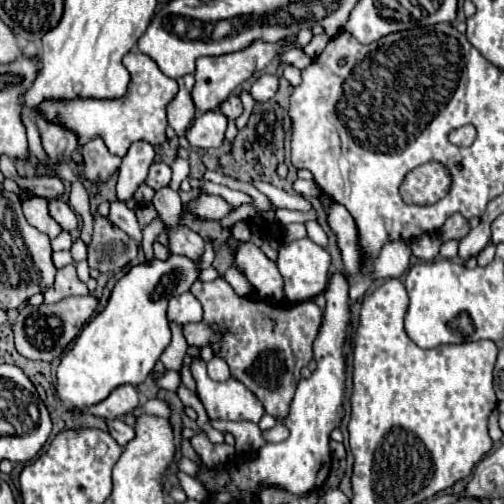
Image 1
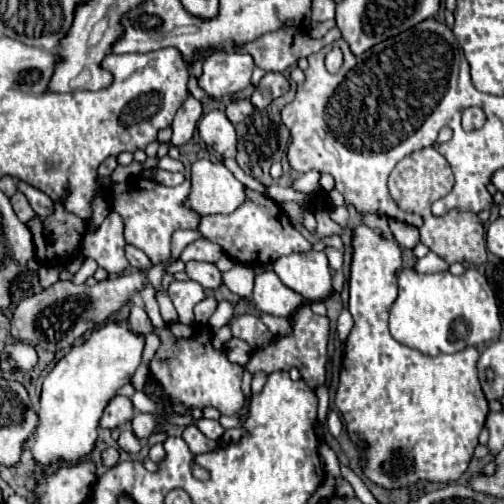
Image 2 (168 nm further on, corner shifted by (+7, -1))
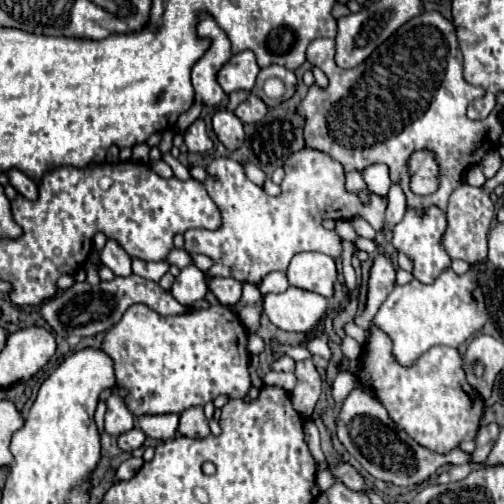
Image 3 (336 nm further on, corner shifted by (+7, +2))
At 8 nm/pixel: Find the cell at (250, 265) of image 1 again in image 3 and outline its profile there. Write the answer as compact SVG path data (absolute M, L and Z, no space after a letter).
M288 286L280 294L264 294L264 314L270 322L288 332L310 332L328 312L328 300L320 294Z

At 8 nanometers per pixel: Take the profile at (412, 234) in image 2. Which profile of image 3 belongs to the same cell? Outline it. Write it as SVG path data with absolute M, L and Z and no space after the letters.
M374 164L370 168L366 168L362 172L368 188L378 194L380 198L386 198L388 196L388 190L390 190L390 176L388 176L388 168L384 168L384 164Z

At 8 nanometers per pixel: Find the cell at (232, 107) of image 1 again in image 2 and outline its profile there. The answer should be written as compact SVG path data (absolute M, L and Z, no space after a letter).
M240 99L240 101L232 101L228 107L226 107L226 117L236 125L240 123L242 119L246 119L250 113L252 113L254 105L248 101L248 99Z

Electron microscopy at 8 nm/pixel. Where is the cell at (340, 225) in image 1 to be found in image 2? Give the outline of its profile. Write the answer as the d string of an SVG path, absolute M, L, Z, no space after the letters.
M366 225L354 229L354 261L350 275L350 313L354 317L354 329L346 341L336 407L344 417L350 439L364 439L368 443L368 449L362 451L366 477L386 489L410 487L416 481L458 481L458 477L468 469L488 415L488 401L482 393L476 371L480 353L474 347L466 347L464 351L452 355L430 357L398 343L390 335L388 309L396 301L396 271L400 267L402 253L392 237L386 237L384 231L376 231Z

